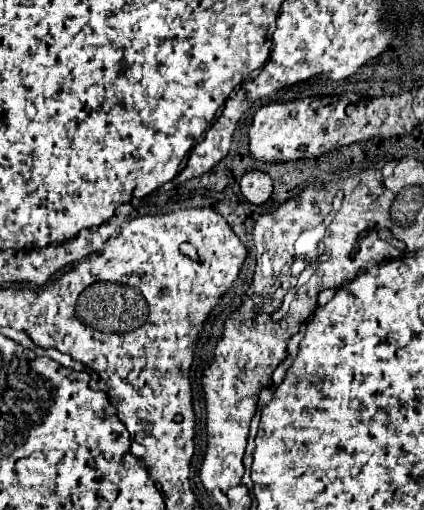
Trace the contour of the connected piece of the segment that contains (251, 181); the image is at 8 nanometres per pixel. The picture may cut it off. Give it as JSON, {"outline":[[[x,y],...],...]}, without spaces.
{"outline":[[[248,172],[244,174],[242,182],[240,182],[240,188],[242,188],[242,194],[248,202],[260,206],[260,204],[266,204],[272,196],[272,184],[270,184],[270,176],[264,174],[264,172]]]}

